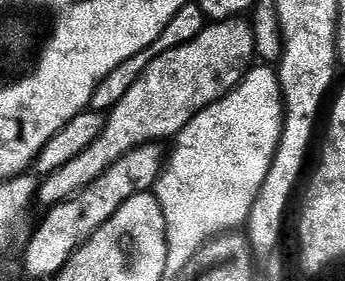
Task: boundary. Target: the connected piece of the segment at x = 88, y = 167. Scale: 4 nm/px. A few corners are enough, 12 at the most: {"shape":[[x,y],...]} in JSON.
{"shape":[[239,18],[156,58],[84,154],[41,181],[64,203],[144,144],[177,137],[246,77]]}

